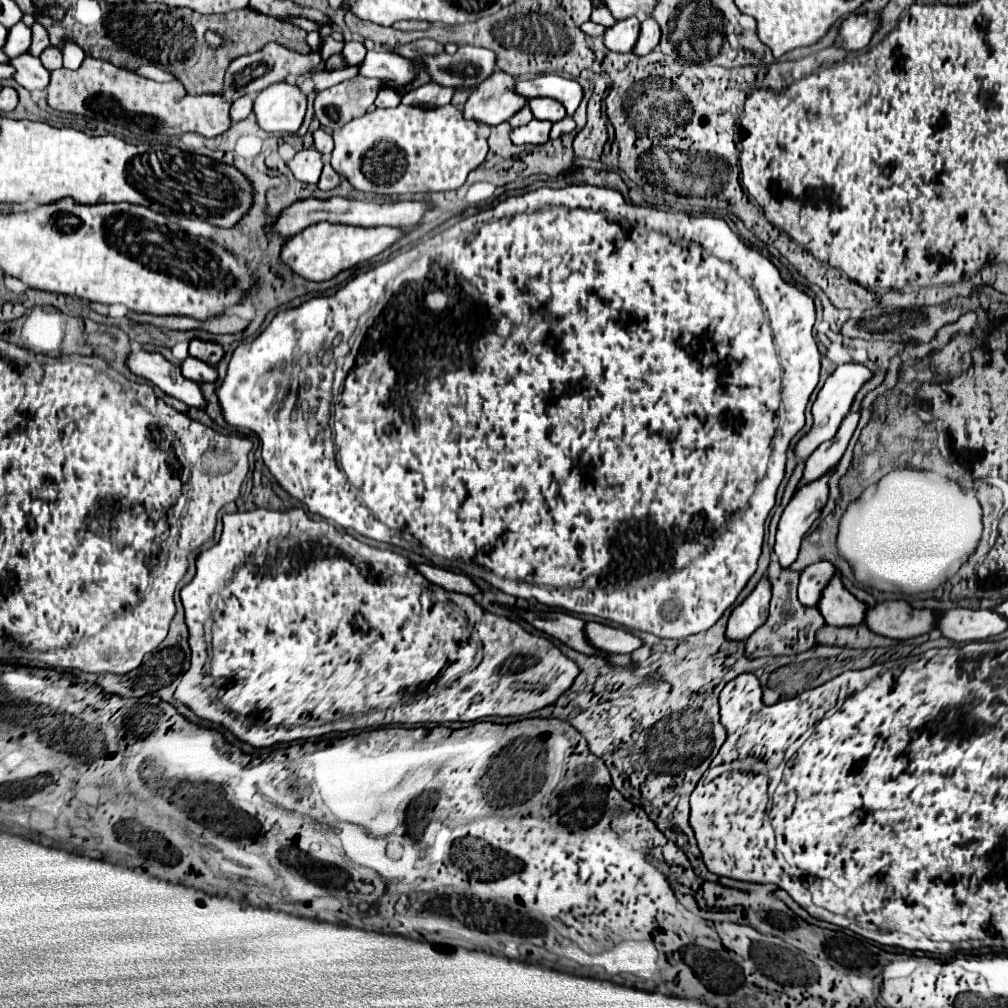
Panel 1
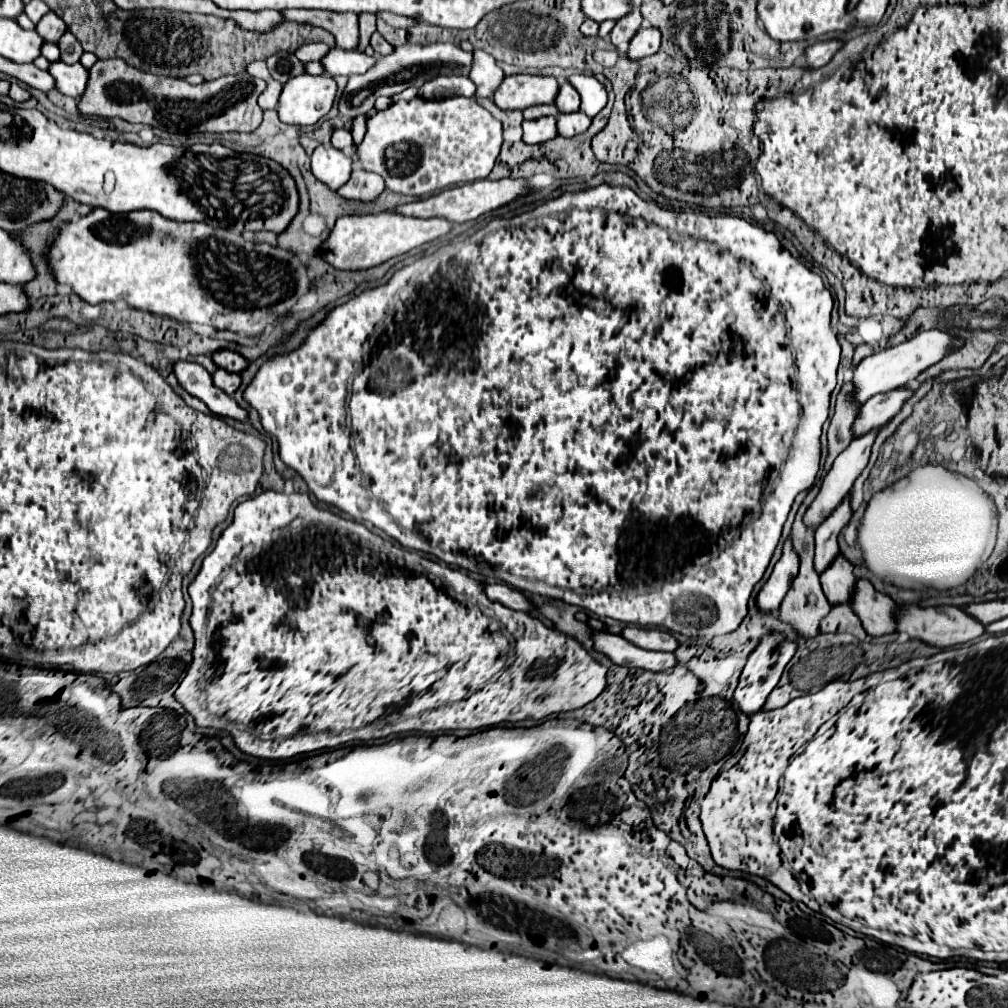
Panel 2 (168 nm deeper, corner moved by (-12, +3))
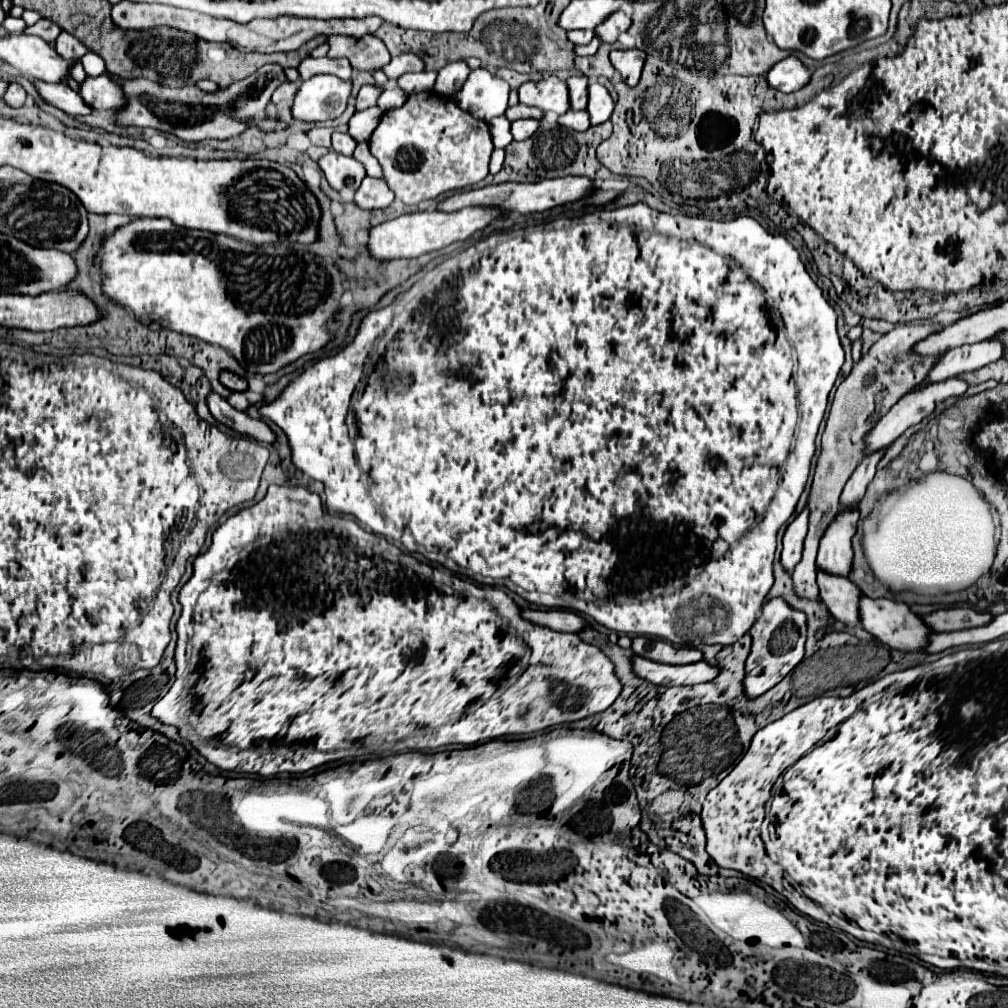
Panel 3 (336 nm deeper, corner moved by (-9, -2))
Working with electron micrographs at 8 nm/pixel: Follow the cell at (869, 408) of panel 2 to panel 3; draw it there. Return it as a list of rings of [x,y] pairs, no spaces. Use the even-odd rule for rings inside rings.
[[[985,340],[985,342],[973,344],[973,346],[953,348],[939,358],[939,362],[933,366],[933,370],[929,370],[925,380],[921,384],[917,384],[913,388],[913,392],[917,392],[919,388],[925,388],[927,384],[945,382],[945,378],[953,378],[963,372],[971,372],[981,366],[987,366],[987,364],[999,360],[1001,354],[1003,354],[1003,346],[997,340]]]

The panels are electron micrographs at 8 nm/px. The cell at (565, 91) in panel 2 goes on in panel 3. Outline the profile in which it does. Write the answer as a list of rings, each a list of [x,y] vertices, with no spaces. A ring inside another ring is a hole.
[[[571,76],[567,80],[567,88],[569,88],[571,110],[585,110],[585,106],[587,106],[587,78]]]

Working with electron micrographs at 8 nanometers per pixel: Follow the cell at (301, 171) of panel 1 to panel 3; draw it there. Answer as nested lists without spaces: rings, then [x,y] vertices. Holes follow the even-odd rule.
[[[329,150],[325,156],[319,158],[319,168],[323,170],[333,190],[341,190],[341,188],[357,190],[361,180],[365,178],[365,168],[355,158],[337,154],[333,150]]]

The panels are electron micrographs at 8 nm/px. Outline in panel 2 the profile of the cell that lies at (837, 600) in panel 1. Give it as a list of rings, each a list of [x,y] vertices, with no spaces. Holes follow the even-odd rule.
[[[838,555],[820,575],[820,583],[832,605],[848,603],[848,593],[852,593],[852,585],[856,583],[854,565],[846,557]]]

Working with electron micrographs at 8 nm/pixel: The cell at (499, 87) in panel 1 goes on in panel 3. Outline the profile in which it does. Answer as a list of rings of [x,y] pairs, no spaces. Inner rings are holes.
[[[553,74],[539,82],[525,82],[519,88],[519,102],[525,106],[541,108],[543,112],[555,112],[557,116],[561,116],[569,110],[567,84]]]

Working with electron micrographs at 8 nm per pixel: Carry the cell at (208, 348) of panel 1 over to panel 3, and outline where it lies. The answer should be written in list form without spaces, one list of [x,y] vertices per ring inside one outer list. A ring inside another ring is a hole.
[[[223,370],[223,372],[219,374],[219,380],[221,380],[221,384],[227,386],[229,390],[245,390],[245,388],[247,388],[247,380],[241,378],[241,376],[237,376],[237,374],[231,372],[231,370]]]

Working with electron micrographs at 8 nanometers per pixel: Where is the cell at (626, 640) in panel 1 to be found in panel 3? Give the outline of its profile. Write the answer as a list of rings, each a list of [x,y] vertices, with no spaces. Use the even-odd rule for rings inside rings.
[[[635,636],[631,648],[635,654],[643,658],[663,662],[663,664],[691,664],[703,658],[701,650],[697,648],[675,648],[665,640],[647,638],[647,636]]]

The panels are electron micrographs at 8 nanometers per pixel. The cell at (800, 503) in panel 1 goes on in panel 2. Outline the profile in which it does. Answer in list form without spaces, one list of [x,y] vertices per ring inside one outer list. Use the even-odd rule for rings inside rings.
[[[880,427],[856,437],[848,445],[848,449],[844,449],[836,457],[832,469],[828,471],[828,475],[822,481],[822,489],[816,497],[816,505],[812,505],[812,517],[816,517],[816,513],[824,513],[824,517],[828,517],[832,513],[832,509],[836,505],[840,505],[844,495],[850,493],[856,477],[868,465],[872,445],[874,445],[878,431],[880,431]]]

